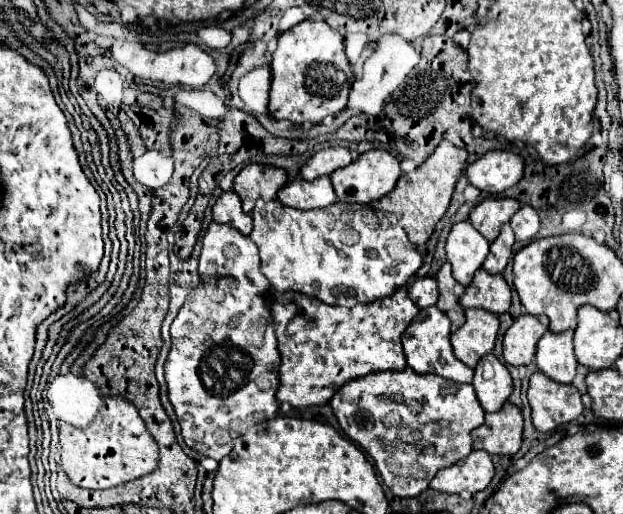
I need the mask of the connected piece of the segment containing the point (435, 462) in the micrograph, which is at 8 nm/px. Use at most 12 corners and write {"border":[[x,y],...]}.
{"border":[[410,366],[330,406],[400,498],[472,452],[470,384]]}

